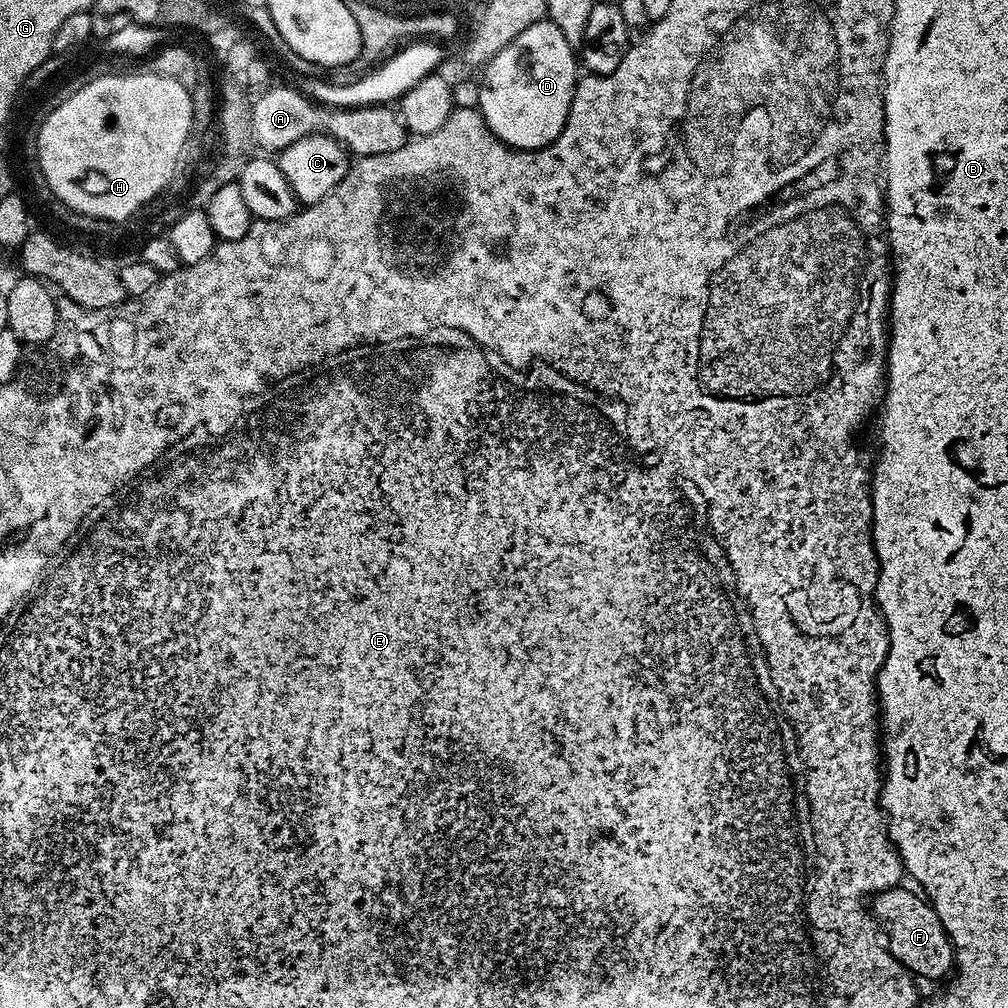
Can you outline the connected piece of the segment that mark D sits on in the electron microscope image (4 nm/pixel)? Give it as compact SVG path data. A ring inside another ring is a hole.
M539 20L534 26L522 30L522 34L518 34L518 38L510 42L510 46L498 50L498 54L491 56L487 64L483 65L484 77L478 80L478 111L484 116L488 129L509 148L535 150L553 144L564 129L564 123L570 114L572 96L576 93L578 79L576 68L578 69L578 56L574 45L562 38L562 30L558 30L558 26L554 26L551 20Z

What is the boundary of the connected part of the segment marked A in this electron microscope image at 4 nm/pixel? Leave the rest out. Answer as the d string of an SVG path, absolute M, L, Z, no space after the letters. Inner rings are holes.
M279 86L280 88L269 87L263 94L257 95L256 102L251 105L252 110L252 139L257 145L265 148L265 153L279 154L286 146L298 142L307 136L317 134L327 134L333 140L339 142L353 157L373 156L374 154L390 154L408 143L410 133L404 127L403 120L400 119L399 111L392 106L369 106L337 108L323 107L313 103L302 93L297 92L294 87Z

